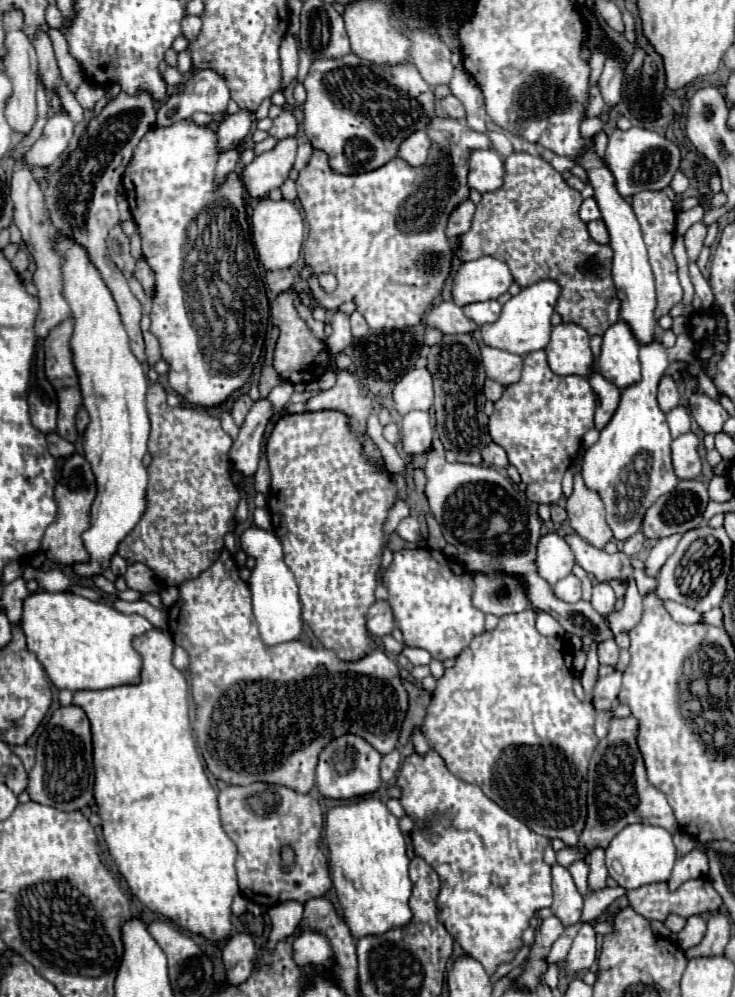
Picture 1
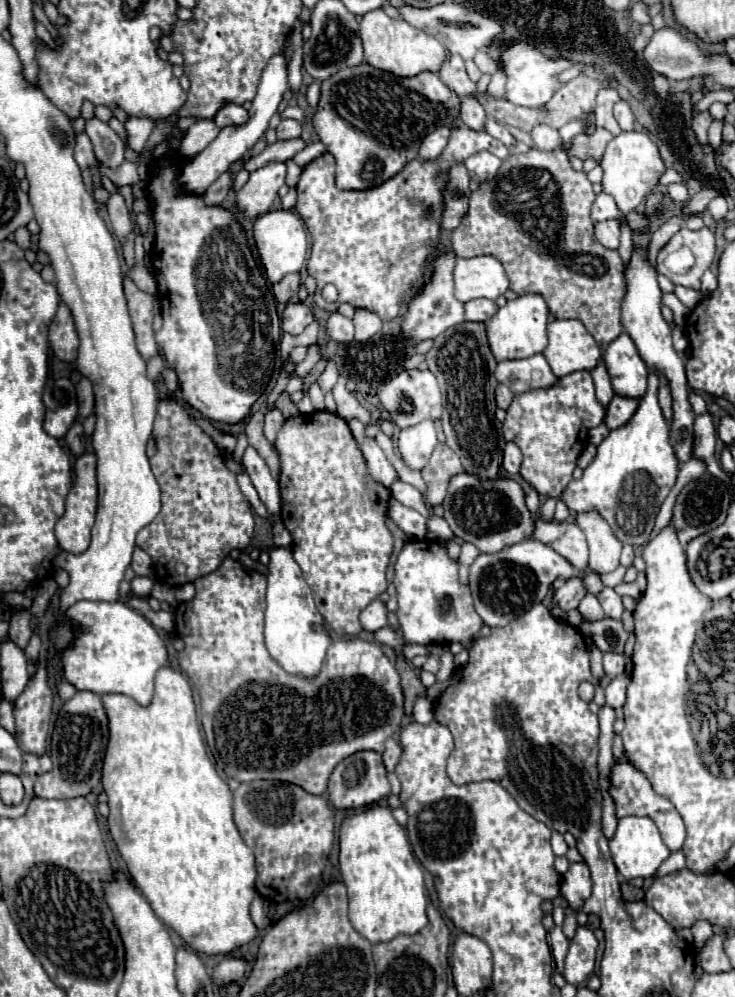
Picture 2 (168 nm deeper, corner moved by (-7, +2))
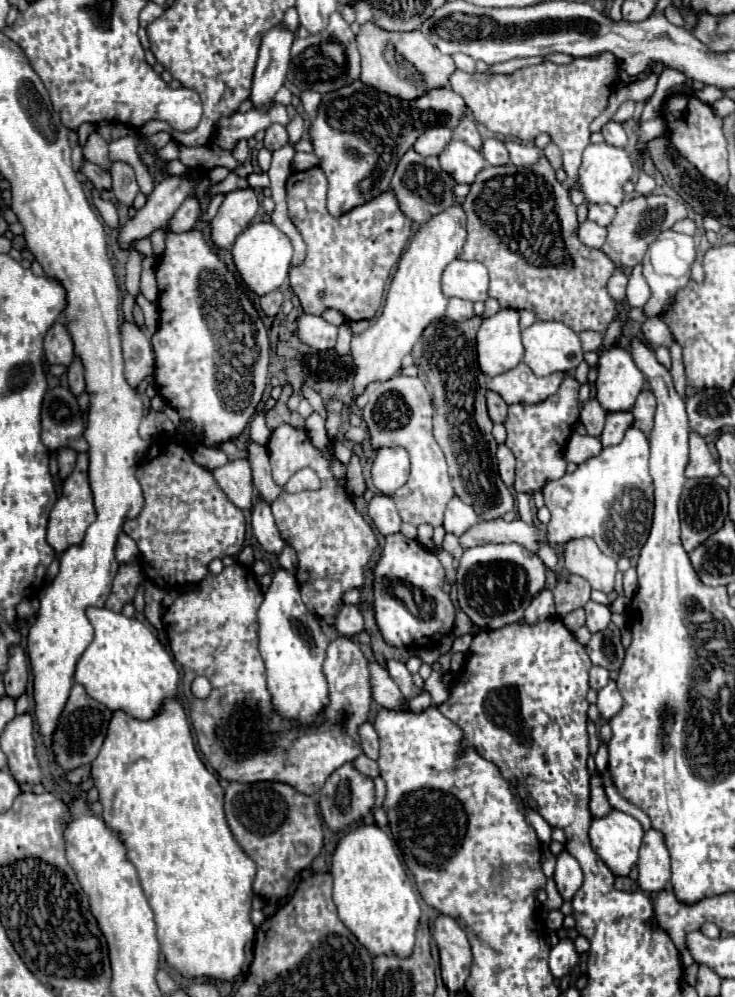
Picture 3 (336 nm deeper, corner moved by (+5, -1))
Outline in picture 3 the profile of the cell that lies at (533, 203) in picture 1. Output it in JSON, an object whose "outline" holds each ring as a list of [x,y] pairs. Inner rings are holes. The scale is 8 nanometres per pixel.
{"outline":[[[540,156],[532,166],[486,166],[470,184],[470,192],[462,202],[466,212],[466,244],[458,254],[460,260],[478,260],[490,272],[488,294],[500,302],[502,308],[530,310],[538,320],[558,320],[572,328],[576,334],[592,330],[604,334],[608,322],[614,318],[612,296],[606,290],[614,264],[602,252],[584,246],[578,240],[576,206],[568,196],[568,188],[556,180],[554,168]]]}

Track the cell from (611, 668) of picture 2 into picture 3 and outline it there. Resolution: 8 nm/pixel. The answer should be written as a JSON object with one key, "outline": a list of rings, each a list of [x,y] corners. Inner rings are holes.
{"outline":[[[592,666],[592,670],[590,670],[590,686],[592,686],[594,690],[600,690],[600,688],[604,688],[608,682],[610,682],[610,672],[604,670],[602,666]]]}

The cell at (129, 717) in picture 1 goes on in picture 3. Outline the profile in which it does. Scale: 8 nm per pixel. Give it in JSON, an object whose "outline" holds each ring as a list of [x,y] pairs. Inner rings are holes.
{"outline":[[[164,698],[160,710],[156,712],[154,718],[150,720],[136,720],[136,718],[128,718],[126,712],[116,710],[112,714],[112,722],[108,724],[108,734],[104,738],[102,750],[98,754],[98,758],[92,762],[92,778],[94,778],[94,786],[100,792],[100,804],[102,804],[102,820],[106,822],[106,826],[124,842],[126,846],[126,856],[128,860],[134,864],[144,896],[148,898],[148,904],[154,912],[154,922],[156,922],[156,934],[158,934],[158,942],[162,948],[162,954],[166,958],[166,962],[176,968],[182,976],[192,976],[192,978],[216,978],[216,980],[234,980],[236,976],[240,976],[242,972],[242,964],[244,964],[244,946],[246,942],[254,940],[254,926],[250,922],[250,910],[252,910],[252,880],[256,874],[256,864],[252,862],[252,858],[248,858],[248,854],[244,854],[244,850],[238,846],[238,842],[234,840],[224,813],[224,790],[218,784],[218,778],[214,774],[210,774],[206,770],[206,766],[202,764],[202,760],[198,758],[196,750],[194,750],[194,740],[190,736],[190,726],[184,714],[184,708],[180,702],[176,702],[174,698]]]}

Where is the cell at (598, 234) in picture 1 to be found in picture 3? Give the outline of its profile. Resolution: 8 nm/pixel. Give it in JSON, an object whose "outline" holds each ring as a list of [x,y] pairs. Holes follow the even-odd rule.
{"outline":[[[584,220],[584,222],[580,224],[578,236],[580,236],[582,244],[586,244],[588,248],[596,248],[596,250],[600,250],[600,248],[604,246],[604,238],[606,238],[606,228],[604,228],[604,226],[596,226],[596,222]]]}

